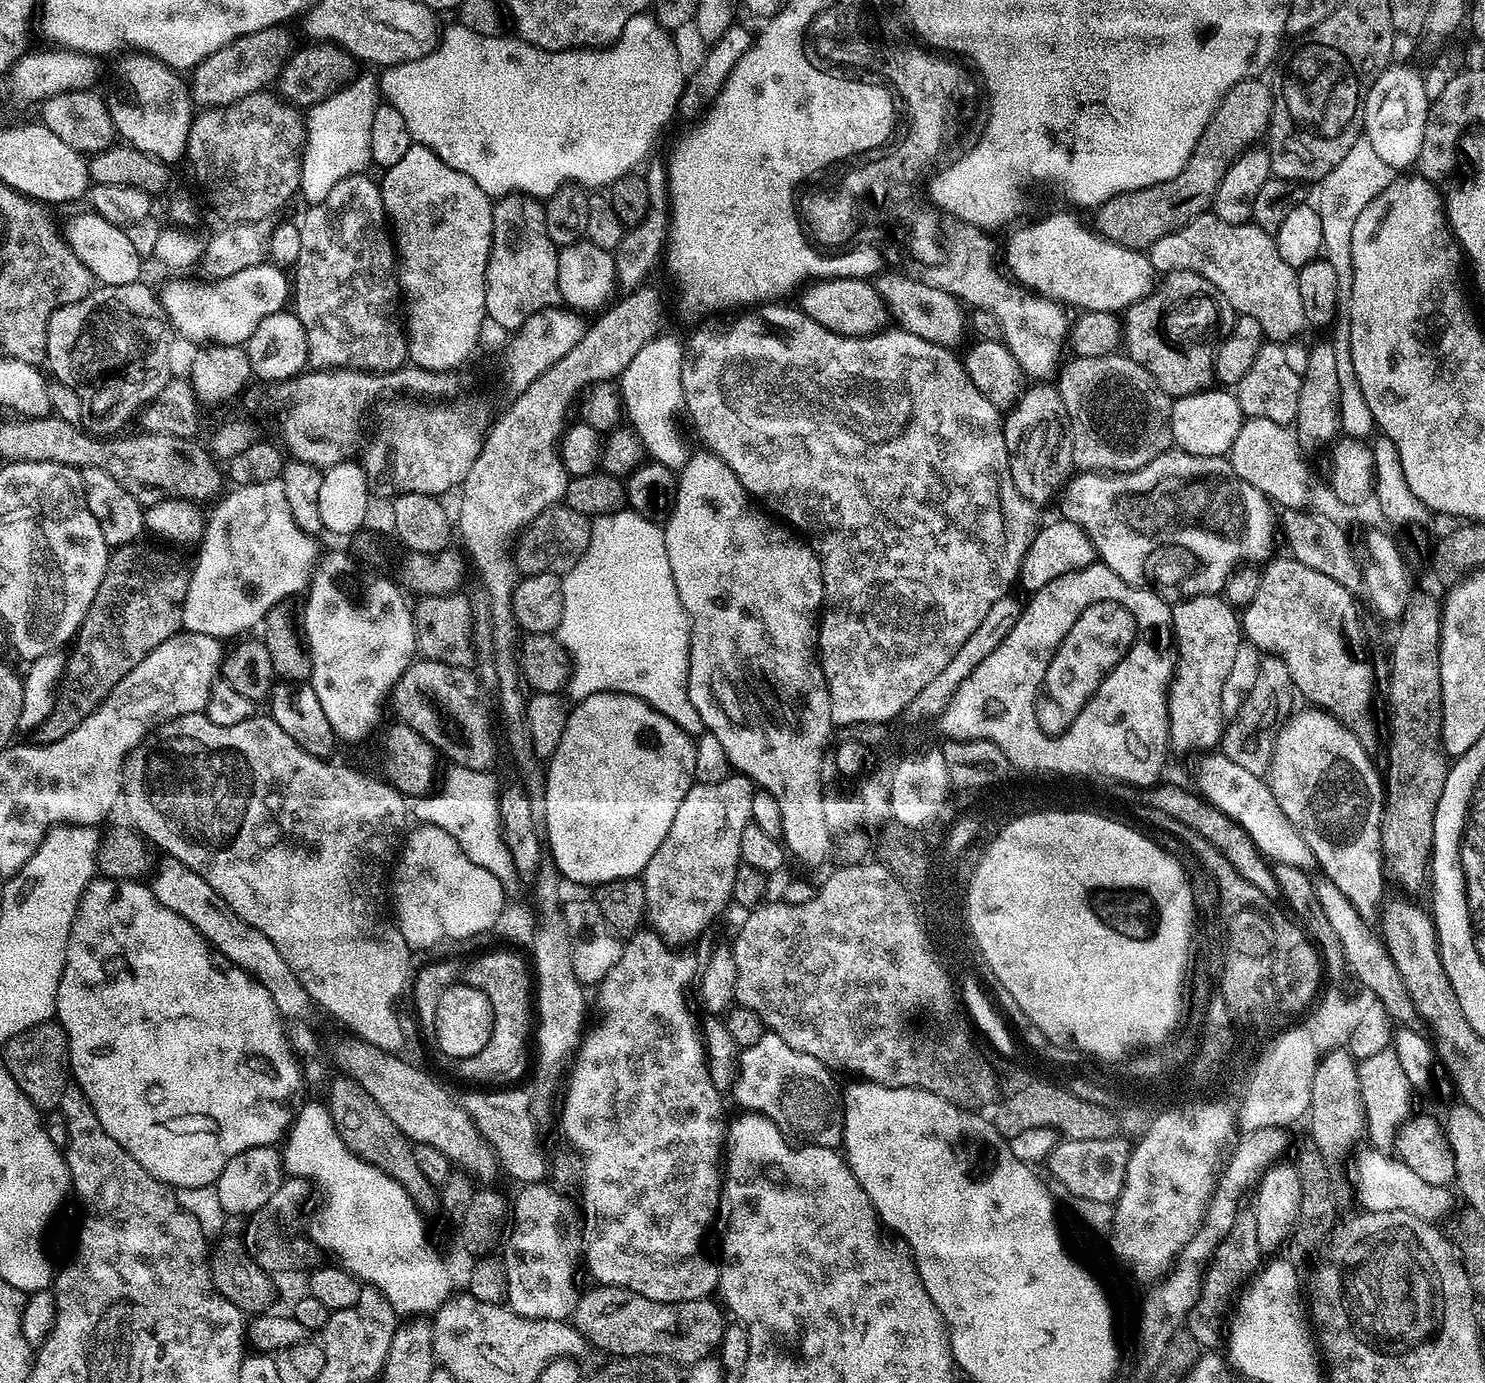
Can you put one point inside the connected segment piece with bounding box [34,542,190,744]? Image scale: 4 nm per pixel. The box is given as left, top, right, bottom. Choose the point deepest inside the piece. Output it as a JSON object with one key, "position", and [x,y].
{"position":[140,601]}

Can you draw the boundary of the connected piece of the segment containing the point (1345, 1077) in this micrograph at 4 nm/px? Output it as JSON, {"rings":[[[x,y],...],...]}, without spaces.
{"rings":[[[1347,1047],[1327,1053],[1317,1062],[1310,1089],[1310,1104],[1306,1123],[1312,1131],[1311,1147],[1315,1148],[1328,1162],[1344,1160],[1352,1152],[1352,1147],[1366,1136],[1364,1103],[1358,1082],[1358,1060]]]}

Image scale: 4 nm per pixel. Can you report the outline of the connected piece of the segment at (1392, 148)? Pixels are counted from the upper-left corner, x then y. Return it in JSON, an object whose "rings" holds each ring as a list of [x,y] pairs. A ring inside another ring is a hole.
{"rings":[[[1384,74],[1368,88],[1362,109],[1362,136],[1370,142],[1370,146],[1374,146],[1374,154],[1378,154],[1386,166],[1394,170],[1408,170],[1411,164],[1413,167],[1419,161],[1429,103],[1429,97],[1424,97],[1420,92],[1411,96],[1404,92],[1402,81],[1388,81]]]}

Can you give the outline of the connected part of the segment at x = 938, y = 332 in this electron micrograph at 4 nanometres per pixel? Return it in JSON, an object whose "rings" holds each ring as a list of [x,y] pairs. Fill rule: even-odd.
{"rings":[[[880,274],[875,277],[874,283],[878,294],[887,305],[891,319],[896,320],[903,331],[918,334],[918,338],[926,338],[926,342],[937,344],[943,348],[955,349],[956,343],[966,332],[966,312],[961,301],[951,296],[946,290],[935,289],[928,286],[919,278],[912,280],[908,276],[886,276]]]}

